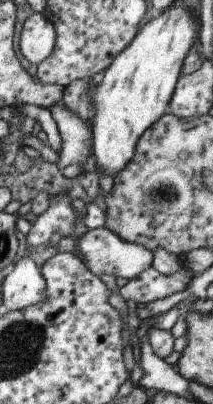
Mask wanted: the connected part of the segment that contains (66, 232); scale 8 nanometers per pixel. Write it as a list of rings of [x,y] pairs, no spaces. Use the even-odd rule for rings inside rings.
[[[61,189],[54,197],[50,197],[50,202],[46,210],[31,220],[31,229],[25,234],[27,251],[32,251],[32,247],[38,244],[48,243],[48,239],[53,232],[59,232],[61,236],[70,236],[74,221],[74,209],[70,204],[68,191],[65,193]]]

